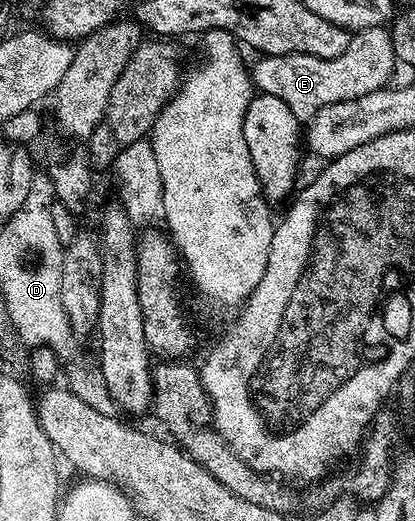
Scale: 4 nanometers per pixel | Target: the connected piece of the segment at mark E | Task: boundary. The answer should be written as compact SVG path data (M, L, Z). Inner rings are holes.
M382 25L356 32L349 47L345 47L337 59L317 59L313 55L290 53L272 57L263 55L258 60L249 69L252 86L259 93L281 99L281 103L285 103L285 107L289 107L289 111L293 111L293 115L303 123L310 121L323 107L384 88L390 82L387 80L391 72L397 69L390 28Z

